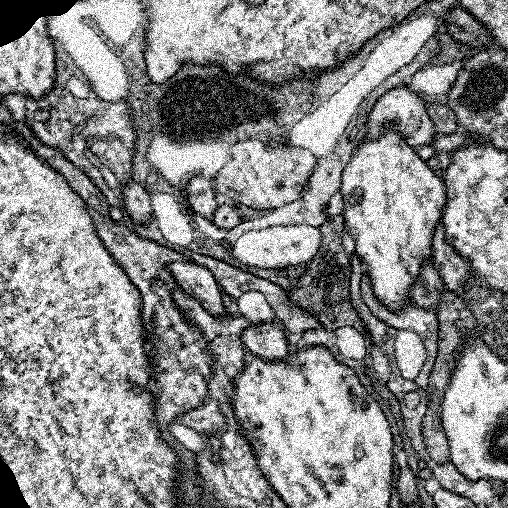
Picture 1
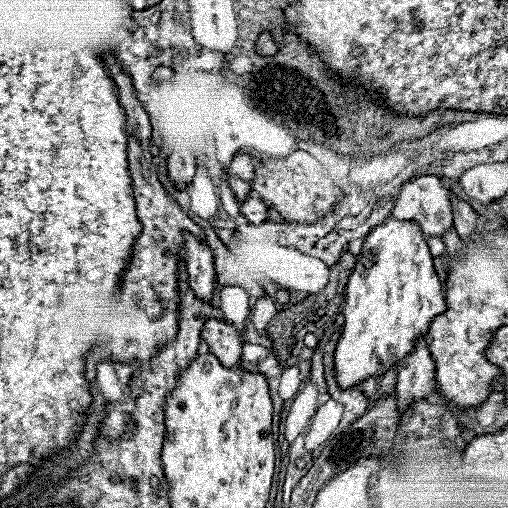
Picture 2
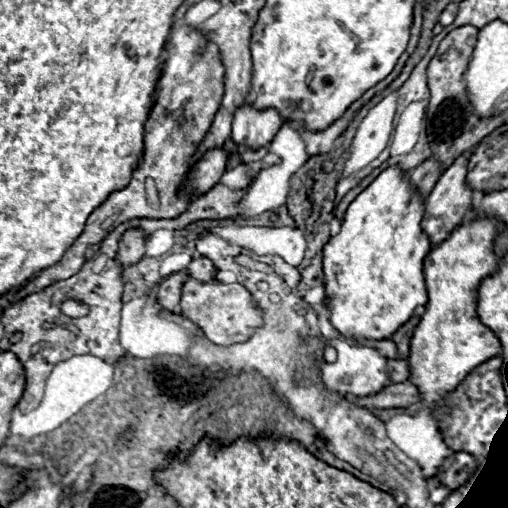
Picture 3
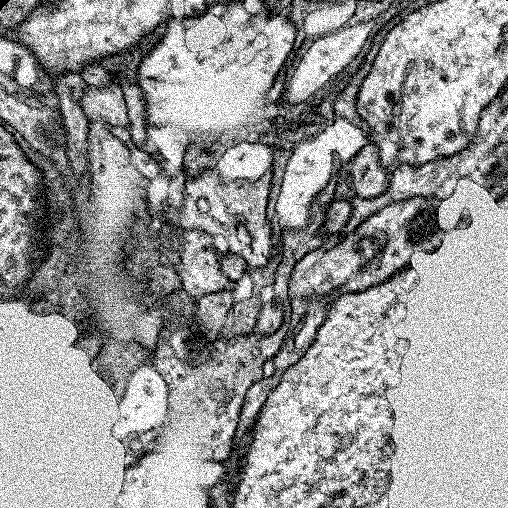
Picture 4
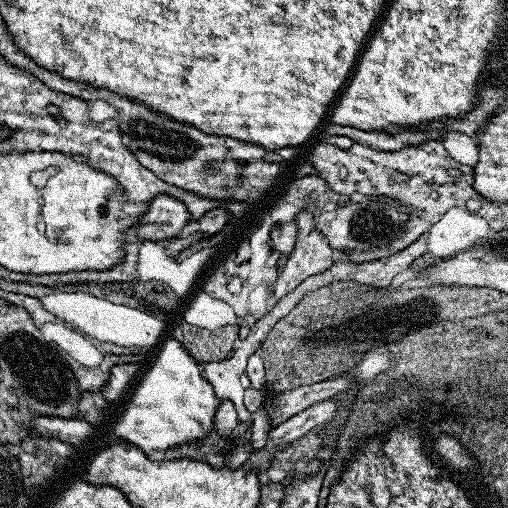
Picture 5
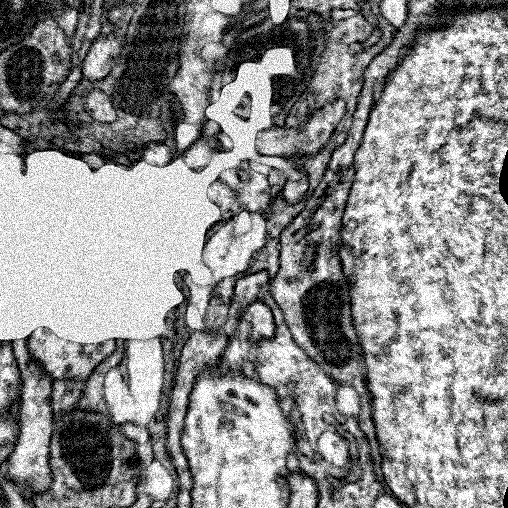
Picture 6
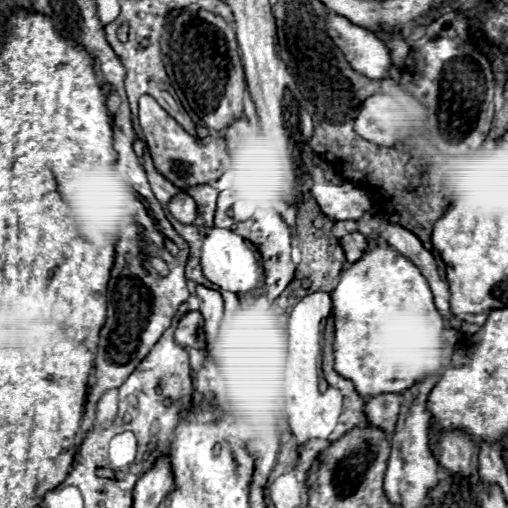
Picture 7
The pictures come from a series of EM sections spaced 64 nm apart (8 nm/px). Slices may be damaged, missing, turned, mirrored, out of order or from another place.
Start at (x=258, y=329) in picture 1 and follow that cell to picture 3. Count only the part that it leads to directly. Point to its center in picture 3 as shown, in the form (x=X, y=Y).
(x=250, y=127)

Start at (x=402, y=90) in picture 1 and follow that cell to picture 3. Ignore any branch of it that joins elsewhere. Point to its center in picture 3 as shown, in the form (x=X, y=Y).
(x=359, y=371)

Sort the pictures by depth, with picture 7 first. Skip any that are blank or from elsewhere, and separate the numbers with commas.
7, 6, 5, 4, 3, 2, 1

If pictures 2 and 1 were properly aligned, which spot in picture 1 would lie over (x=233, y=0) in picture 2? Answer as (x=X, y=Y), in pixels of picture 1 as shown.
(x=113, y=50)

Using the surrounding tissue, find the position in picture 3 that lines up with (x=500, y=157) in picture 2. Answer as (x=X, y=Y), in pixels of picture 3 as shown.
(x=403, y=457)

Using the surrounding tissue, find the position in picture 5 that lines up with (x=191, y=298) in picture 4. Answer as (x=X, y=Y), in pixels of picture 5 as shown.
(x=335, y=255)

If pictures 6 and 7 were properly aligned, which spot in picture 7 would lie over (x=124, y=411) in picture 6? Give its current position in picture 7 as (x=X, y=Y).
(x=319, y=425)

